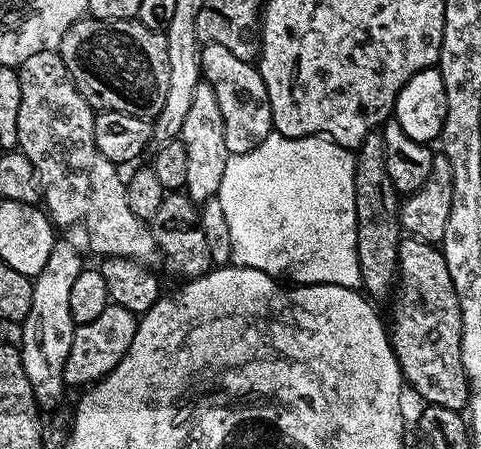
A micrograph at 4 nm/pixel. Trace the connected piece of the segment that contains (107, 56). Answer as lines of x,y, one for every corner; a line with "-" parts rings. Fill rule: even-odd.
80,19
65,31
58,47
65,67
77,91
89,102
92,110
121,111
125,115
154,119
165,107
165,91
169,91
169,51
164,34
149,31
140,21
93,21

